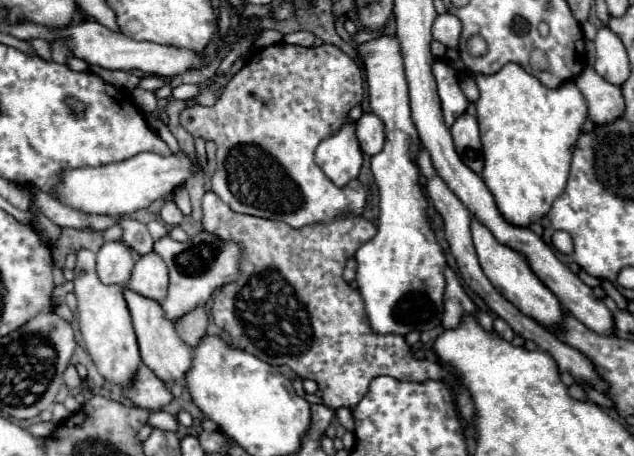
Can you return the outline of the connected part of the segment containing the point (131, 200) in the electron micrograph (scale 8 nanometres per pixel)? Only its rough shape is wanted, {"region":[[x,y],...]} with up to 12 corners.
{"region":[[185,153],[63,171],[53,195],[121,217],[183,185]]}

